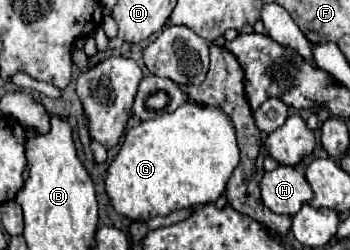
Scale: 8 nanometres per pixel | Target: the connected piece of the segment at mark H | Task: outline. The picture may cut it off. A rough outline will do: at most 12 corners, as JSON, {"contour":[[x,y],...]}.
{"contour":[[293,166],[265,172],[263,204],[293,216],[313,198]]}

